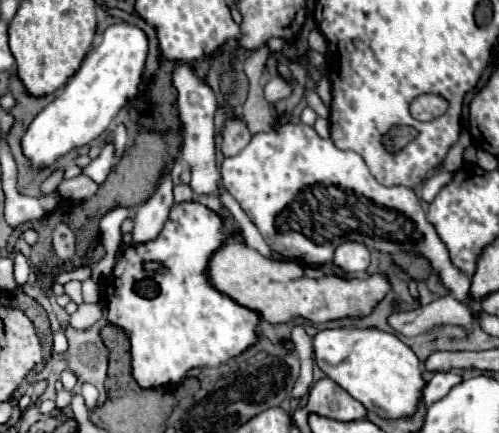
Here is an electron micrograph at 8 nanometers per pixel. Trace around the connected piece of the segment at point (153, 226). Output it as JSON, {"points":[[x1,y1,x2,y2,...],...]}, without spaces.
{"points":[[166,176,158,184,152,198,138,208,138,214,134,220,134,230,132,230,132,244,138,246,138,244,146,244,146,242,158,238,158,234,162,232,162,228,168,220,172,206,174,206,172,180,170,180,170,176]]}

